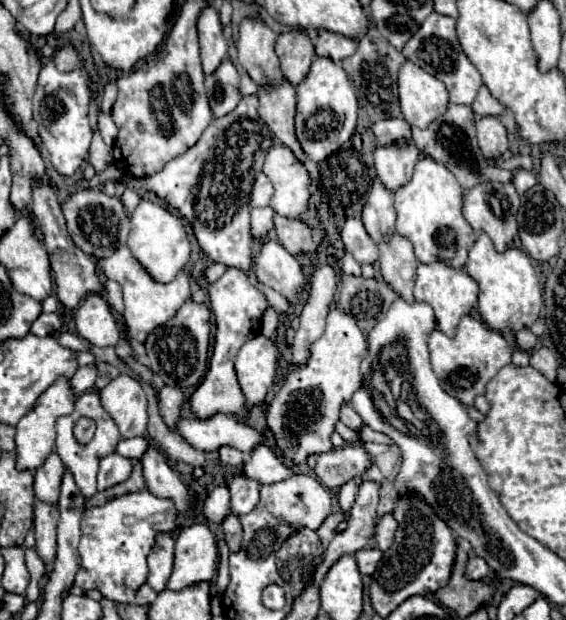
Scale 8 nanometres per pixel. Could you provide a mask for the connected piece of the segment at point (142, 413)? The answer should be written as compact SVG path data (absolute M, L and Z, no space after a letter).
M119 375L101 391L101 405L119 427L119 437L141 437L147 431L147 397L141 383Z

